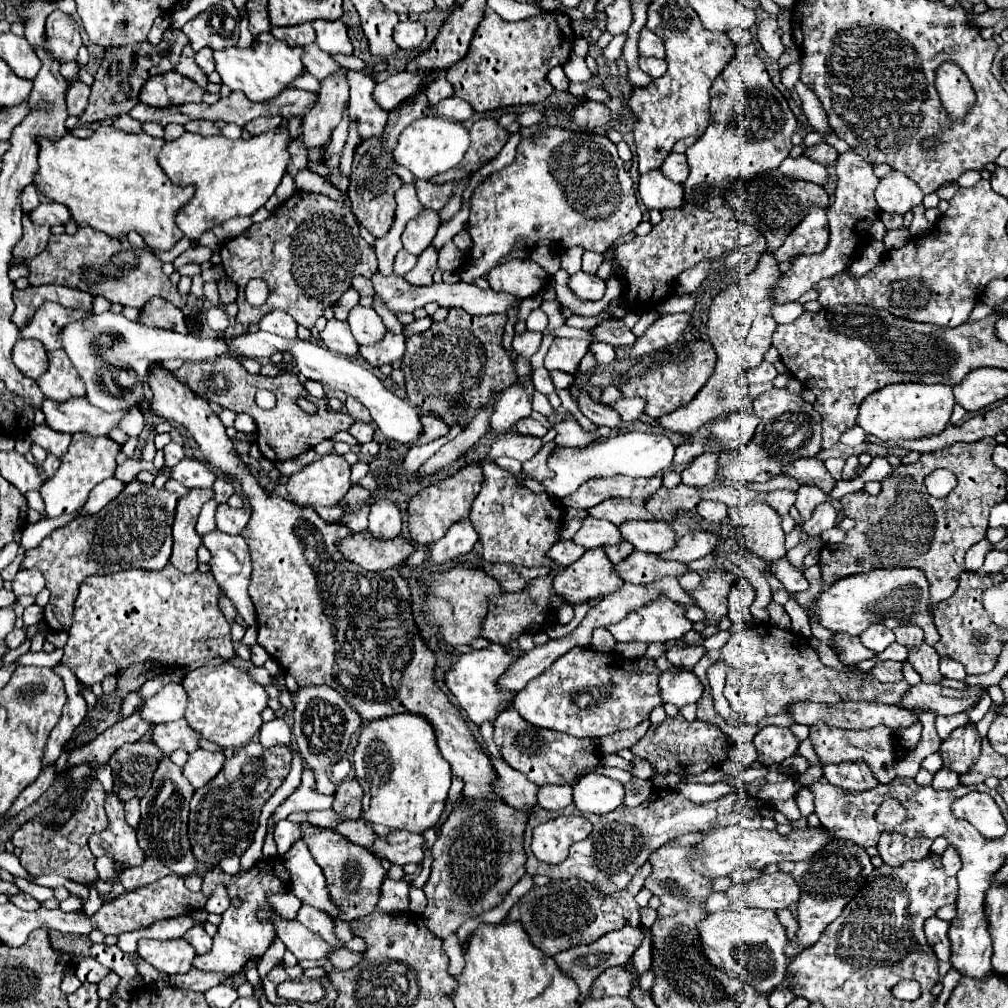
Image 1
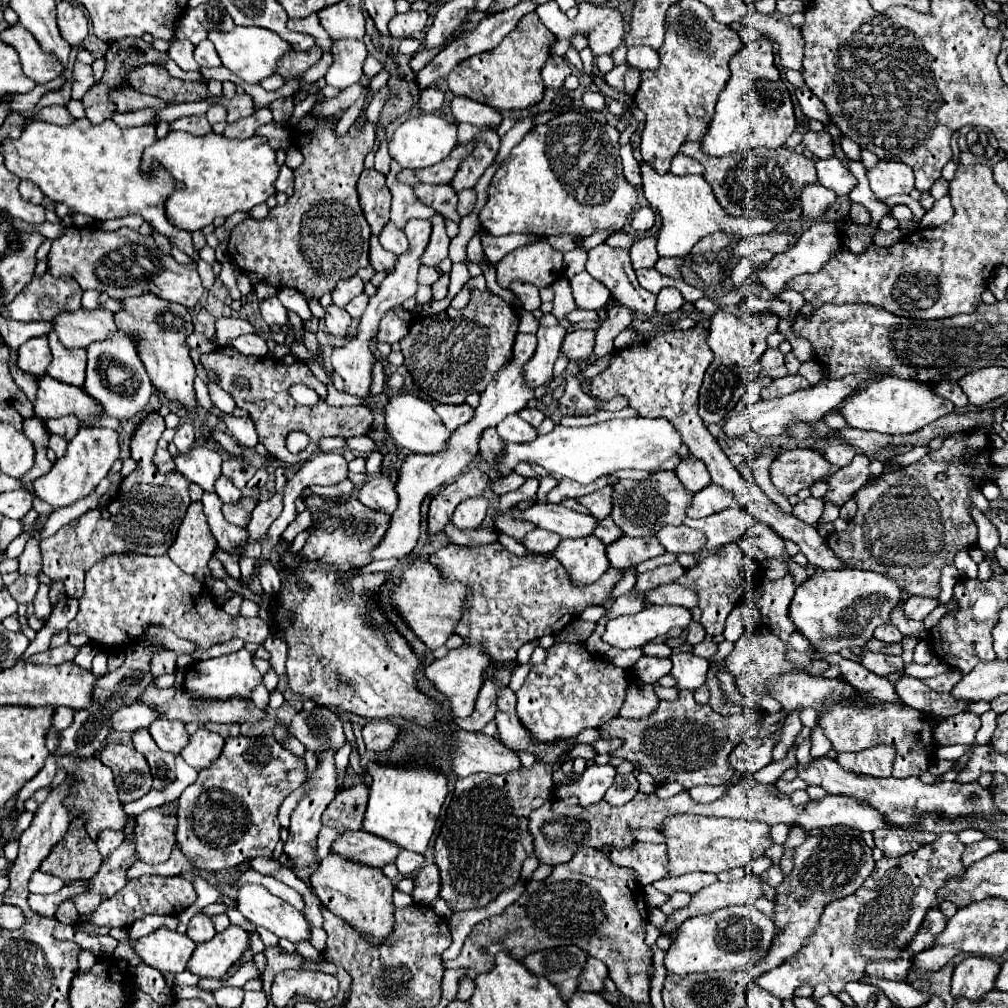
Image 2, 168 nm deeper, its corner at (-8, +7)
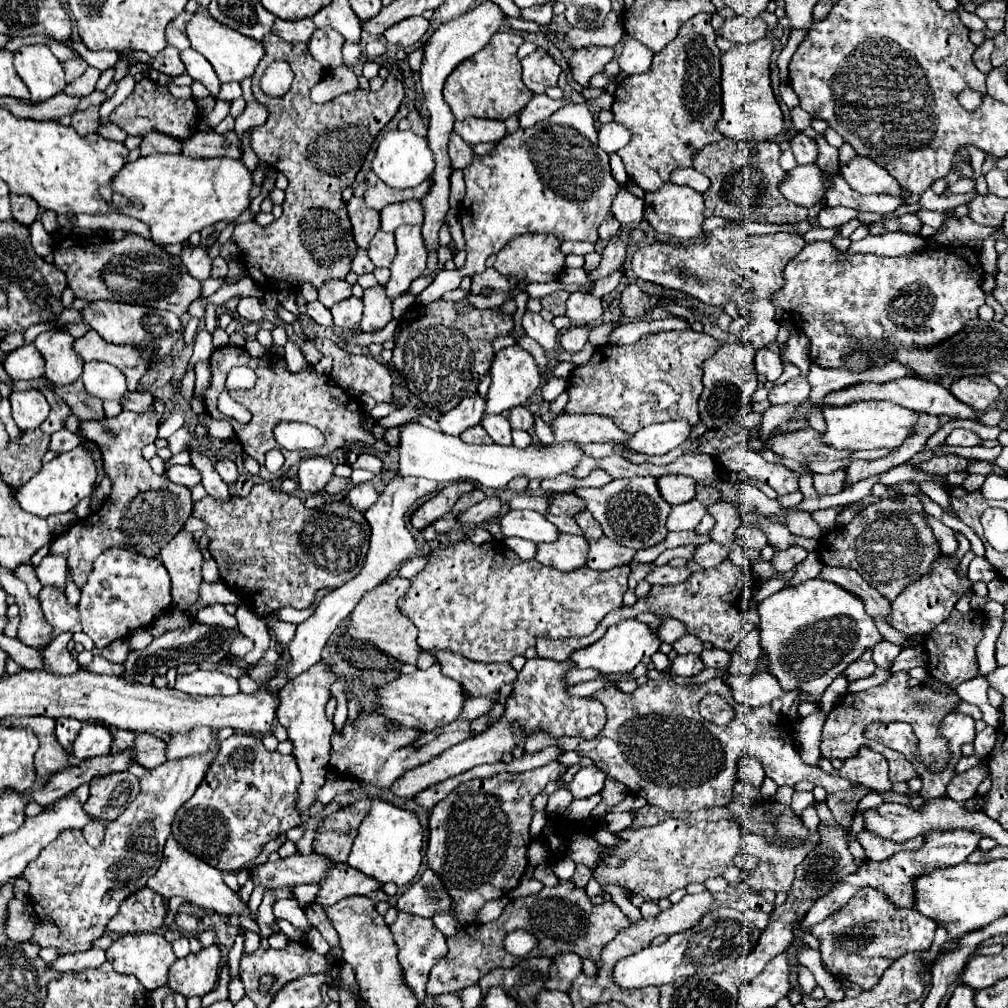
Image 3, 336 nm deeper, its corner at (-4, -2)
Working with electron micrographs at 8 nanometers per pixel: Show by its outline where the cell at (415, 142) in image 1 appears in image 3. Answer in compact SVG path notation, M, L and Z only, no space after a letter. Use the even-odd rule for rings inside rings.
M393 130L387 132L379 146L377 146L377 154L373 158L373 172L389 186L393 188L413 188L417 184L421 184L423 180L427 180L433 172L435 164L433 164L433 152L427 146L427 140L413 134L413 132L401 132L401 130Z

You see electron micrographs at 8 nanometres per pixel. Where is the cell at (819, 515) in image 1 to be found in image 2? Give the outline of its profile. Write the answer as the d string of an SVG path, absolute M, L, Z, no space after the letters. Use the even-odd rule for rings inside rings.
M859 453L847 467L835 471L829 477L829 481L827 481L829 491L823 497L823 501L833 503L833 505L843 505L853 497L853 493L859 487L865 485L867 479L869 479L869 457Z

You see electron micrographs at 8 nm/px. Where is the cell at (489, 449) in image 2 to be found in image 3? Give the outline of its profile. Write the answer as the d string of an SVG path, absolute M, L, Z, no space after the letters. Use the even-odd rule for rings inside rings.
M477 424L477 426L469 428L469 430L465 430L459 438L465 440L467 444L491 444L491 442L493 442L493 440L489 438L489 434L483 430L481 424Z

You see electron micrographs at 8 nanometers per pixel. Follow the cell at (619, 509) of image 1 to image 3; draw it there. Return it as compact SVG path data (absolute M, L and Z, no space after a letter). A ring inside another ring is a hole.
M573 492L549 494L549 514L573 516L573 512L581 512L581 510L585 510L585 504Z

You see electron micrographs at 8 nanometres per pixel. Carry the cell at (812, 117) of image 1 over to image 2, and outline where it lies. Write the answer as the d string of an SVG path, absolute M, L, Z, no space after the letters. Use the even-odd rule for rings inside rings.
M757 11L743 17L743 23L747 27L761 31L765 37L777 43L783 67L797 69L799 73L803 73L803 37L797 27L791 27L783 19L777 19L773 15L763 15Z

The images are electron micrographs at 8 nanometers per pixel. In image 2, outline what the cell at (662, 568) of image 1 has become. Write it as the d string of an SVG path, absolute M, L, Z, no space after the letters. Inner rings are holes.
M621 537L619 541L607 545L607 557L611 567L629 571L637 563L663 555L665 547L657 543L655 537Z

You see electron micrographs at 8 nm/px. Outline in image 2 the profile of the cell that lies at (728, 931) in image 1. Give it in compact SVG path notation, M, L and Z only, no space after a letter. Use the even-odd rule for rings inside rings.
M735 905L717 909L709 915L689 917L665 955L665 967L669 973L685 975L701 971L735 971L745 965L757 965L765 959L765 953L769 953L775 935L777 925L773 919L767 919L753 905Z

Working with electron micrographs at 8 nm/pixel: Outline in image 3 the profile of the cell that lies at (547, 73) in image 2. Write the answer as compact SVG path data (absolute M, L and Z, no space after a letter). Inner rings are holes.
M543 48L531 52L527 58L521 60L521 64L523 64L523 82L533 94L543 94L545 88L557 86L561 68Z

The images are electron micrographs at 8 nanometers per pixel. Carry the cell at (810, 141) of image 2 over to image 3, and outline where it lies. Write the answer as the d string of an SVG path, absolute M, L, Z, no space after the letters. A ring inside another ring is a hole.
M795 134L791 140L791 152L797 160L797 164L815 164L817 158L817 144L815 140L807 138L805 134Z

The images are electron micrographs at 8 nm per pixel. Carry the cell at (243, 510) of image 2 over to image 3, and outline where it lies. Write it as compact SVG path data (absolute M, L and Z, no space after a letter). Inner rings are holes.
M261 482L251 488L245 498L231 496L225 504L217 504L211 496L201 498L193 504L193 516L205 522L205 534L209 538L209 552L217 562L221 580L235 590L243 604L251 608L257 616L265 618L283 606L305 610L311 606L315 594L323 586L339 588L349 582L361 570L365 552L369 550L371 528L361 512L345 502L327 502L317 510L303 506L301 498L295 494L285 494L271 482Z

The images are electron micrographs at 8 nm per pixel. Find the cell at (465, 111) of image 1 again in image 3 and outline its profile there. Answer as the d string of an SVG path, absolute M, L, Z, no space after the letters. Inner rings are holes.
M465 118L463 122L455 122L455 132L469 144L499 142L507 134L501 120L489 118Z

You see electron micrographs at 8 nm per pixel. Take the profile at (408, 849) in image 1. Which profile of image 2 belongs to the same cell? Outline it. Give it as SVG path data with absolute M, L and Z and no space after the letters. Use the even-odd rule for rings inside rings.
M363 829L347 831L343 837L339 837L333 843L333 851L347 859L373 867L395 863L397 855L401 853L401 849L393 847L393 843L385 843L385 839L377 839L377 835L369 835Z

